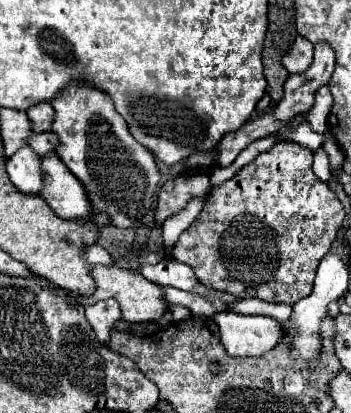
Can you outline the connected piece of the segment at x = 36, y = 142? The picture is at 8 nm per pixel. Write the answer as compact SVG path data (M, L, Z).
M47 132L47 134L31 134L29 142L27 142L39 156L47 154L47 152L55 152L55 134Z

